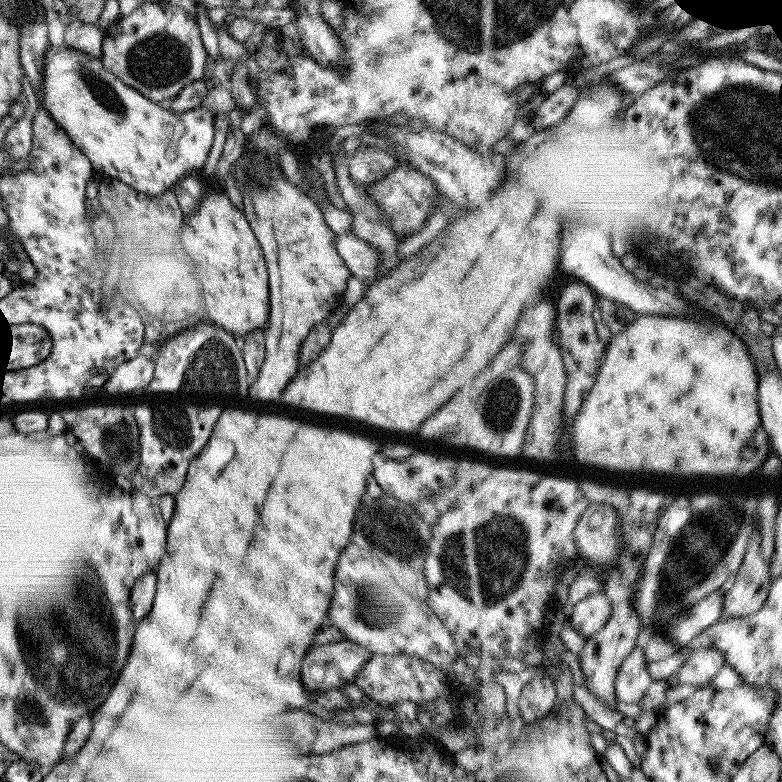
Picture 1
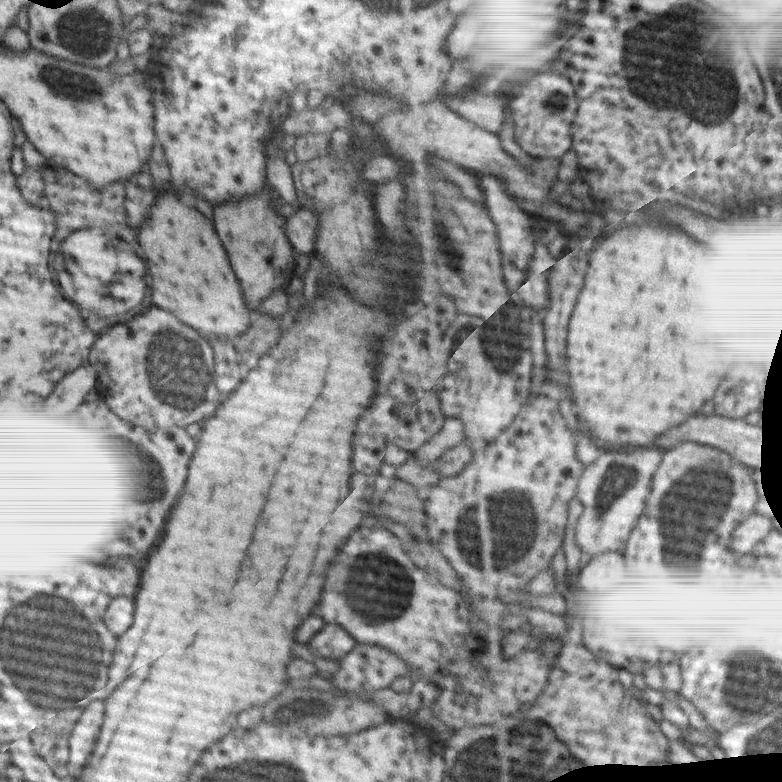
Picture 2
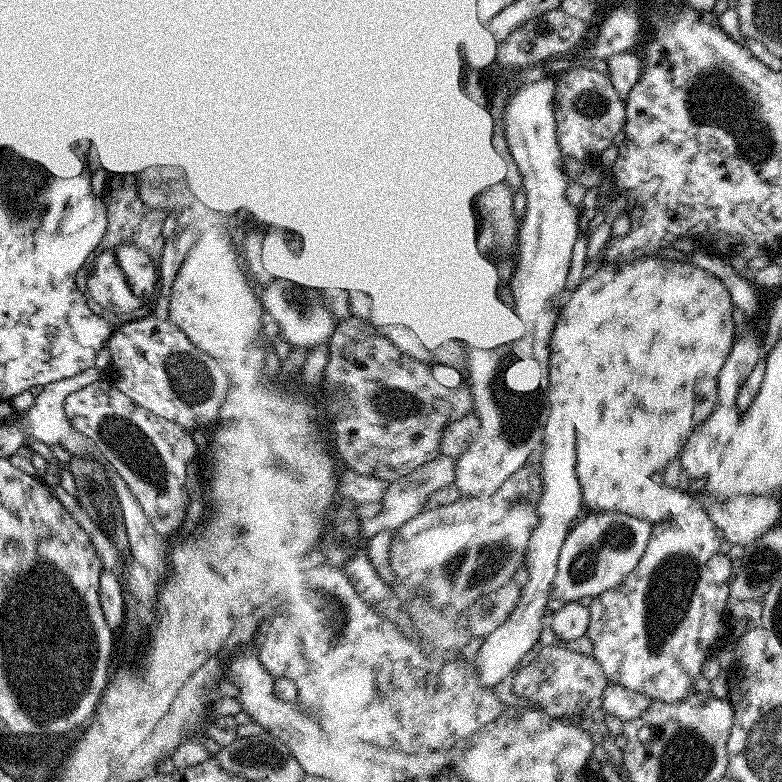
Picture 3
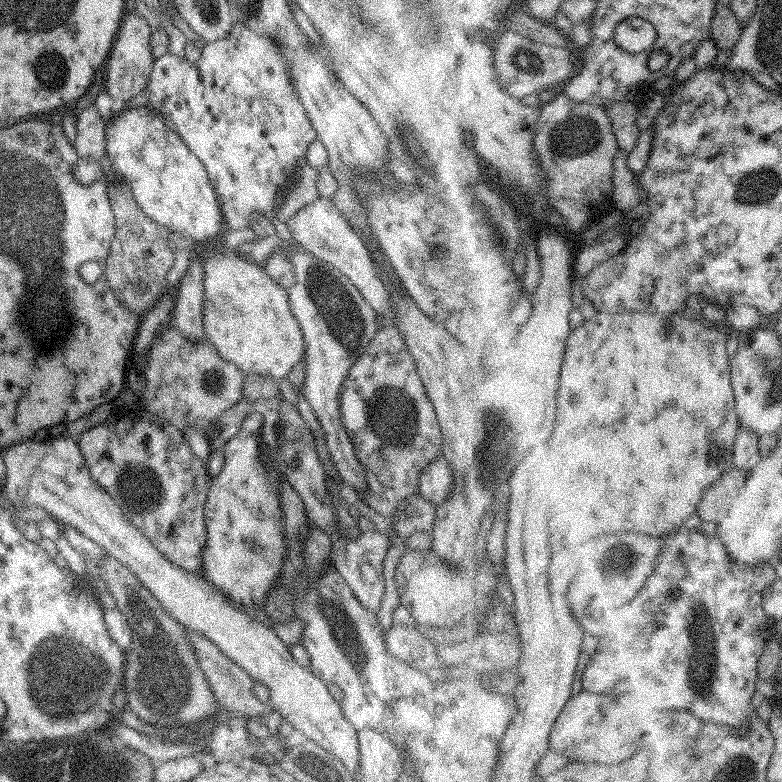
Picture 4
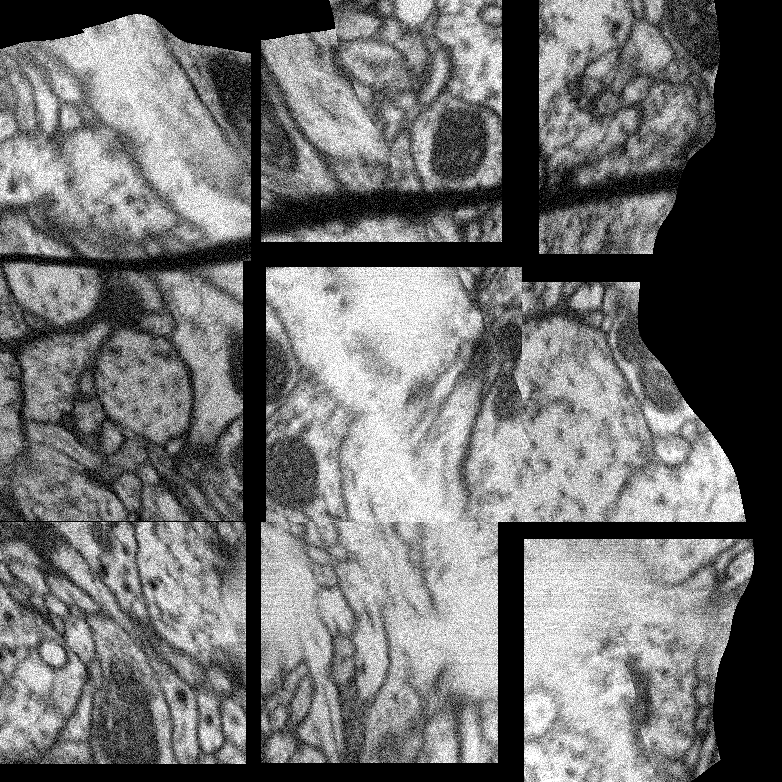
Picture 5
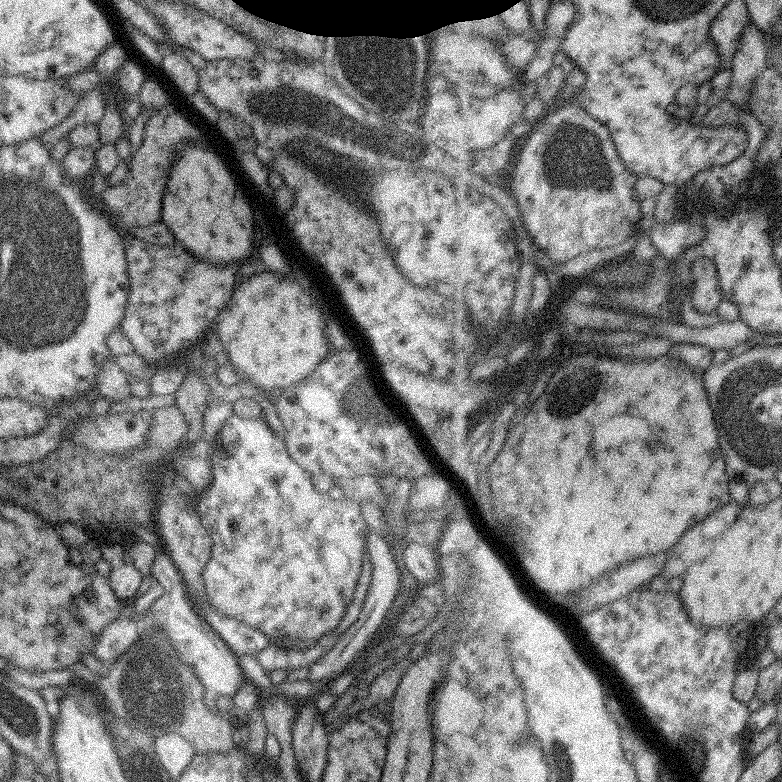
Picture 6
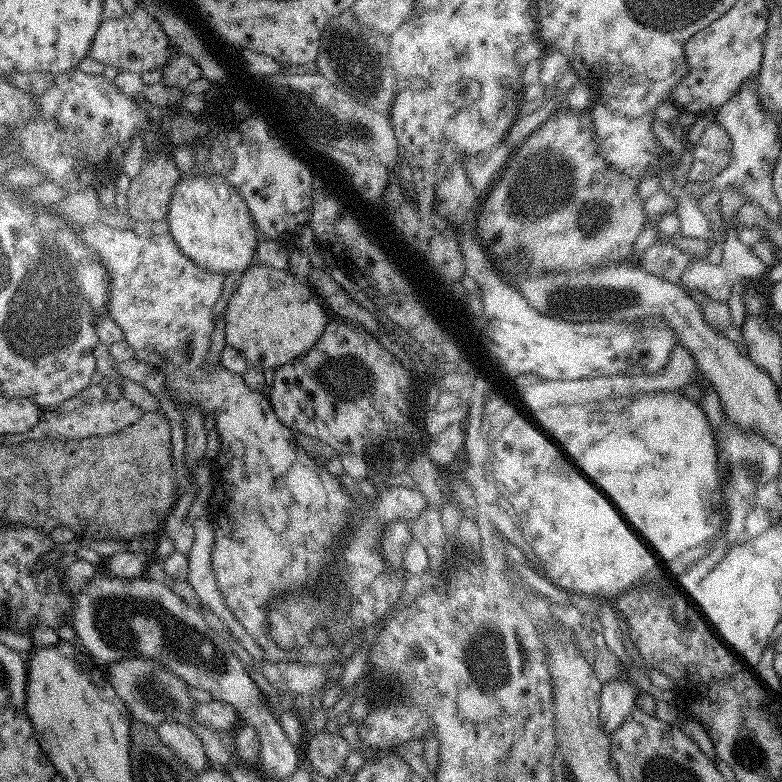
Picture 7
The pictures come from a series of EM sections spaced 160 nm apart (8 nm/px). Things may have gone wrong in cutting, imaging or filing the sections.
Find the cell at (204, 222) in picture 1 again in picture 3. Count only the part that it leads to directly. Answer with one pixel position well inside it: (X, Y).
(212, 297)

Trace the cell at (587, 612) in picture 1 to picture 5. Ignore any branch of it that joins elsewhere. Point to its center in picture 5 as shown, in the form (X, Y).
(536, 716)

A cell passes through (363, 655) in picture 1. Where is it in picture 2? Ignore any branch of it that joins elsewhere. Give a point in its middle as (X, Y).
(332, 642)

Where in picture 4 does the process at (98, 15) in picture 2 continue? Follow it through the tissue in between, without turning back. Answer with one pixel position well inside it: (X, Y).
(129, 64)

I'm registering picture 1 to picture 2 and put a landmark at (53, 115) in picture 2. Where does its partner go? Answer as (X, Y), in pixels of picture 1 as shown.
(121, 142)

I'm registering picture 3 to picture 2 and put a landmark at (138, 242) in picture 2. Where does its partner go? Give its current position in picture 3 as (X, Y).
(166, 254)

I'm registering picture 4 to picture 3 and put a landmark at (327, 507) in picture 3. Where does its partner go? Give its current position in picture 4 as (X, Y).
(350, 522)

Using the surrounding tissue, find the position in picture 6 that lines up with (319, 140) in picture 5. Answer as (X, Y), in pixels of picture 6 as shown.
(439, 98)

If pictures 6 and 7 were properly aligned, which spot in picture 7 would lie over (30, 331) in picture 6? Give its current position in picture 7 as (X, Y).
(38, 344)

